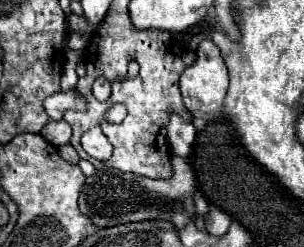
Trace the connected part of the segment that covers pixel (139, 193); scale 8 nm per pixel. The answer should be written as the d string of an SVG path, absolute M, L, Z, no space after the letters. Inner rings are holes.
M172 157L172 167L174 175L170 179L150 179L104 167L86 177L78 201L80 211L90 217L96 227L114 227L120 223L136 223L144 219L164 219L174 223L176 227L184 227L184 223L198 219L194 205L194 195L198 193L196 173L182 157Z

